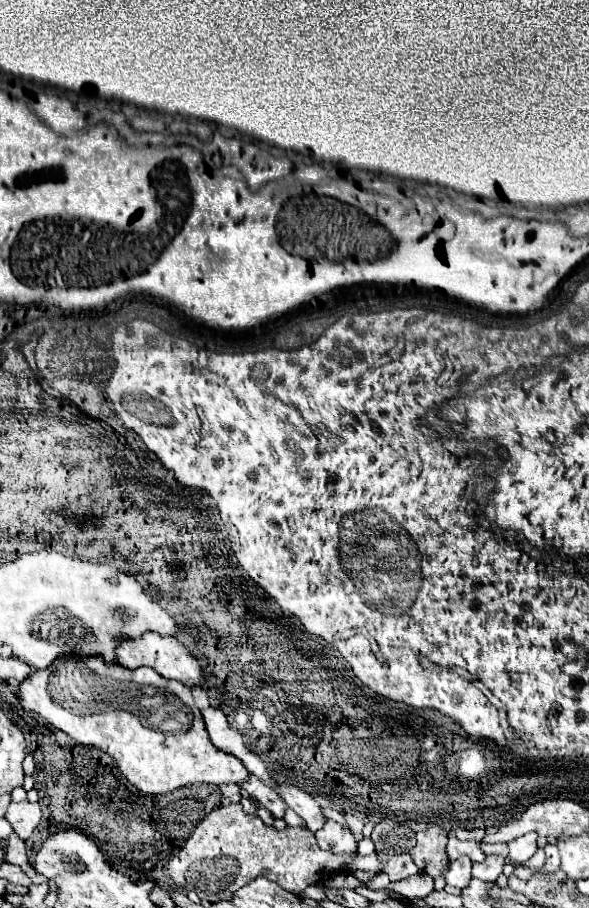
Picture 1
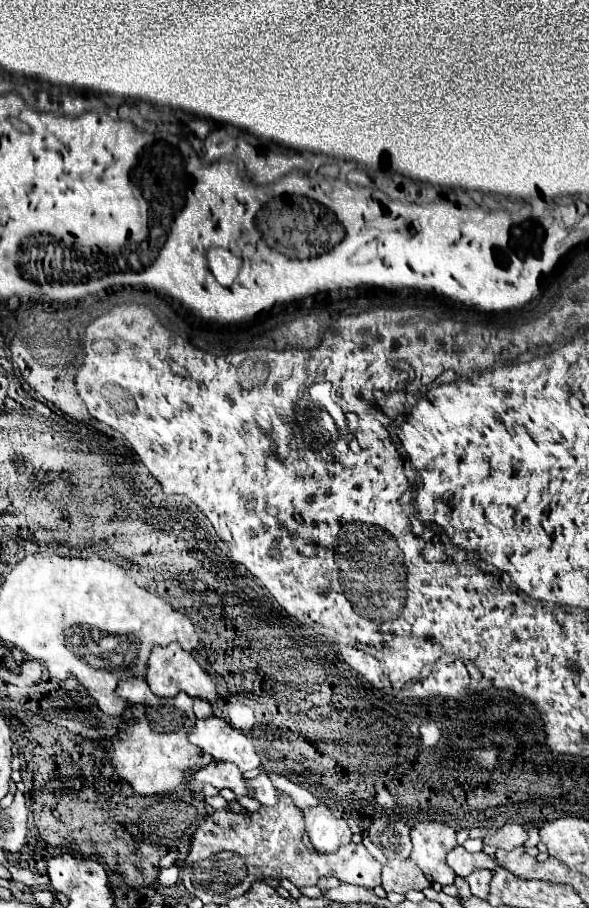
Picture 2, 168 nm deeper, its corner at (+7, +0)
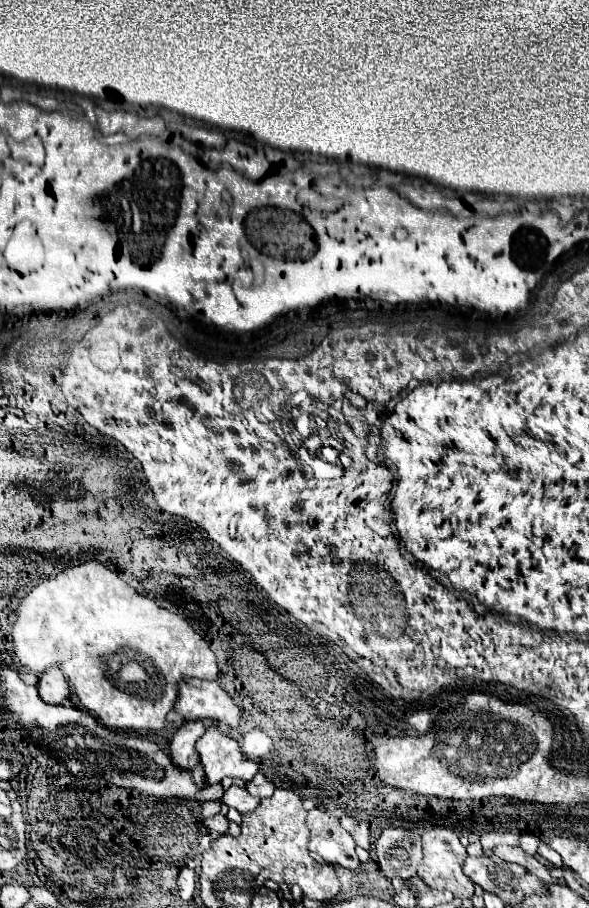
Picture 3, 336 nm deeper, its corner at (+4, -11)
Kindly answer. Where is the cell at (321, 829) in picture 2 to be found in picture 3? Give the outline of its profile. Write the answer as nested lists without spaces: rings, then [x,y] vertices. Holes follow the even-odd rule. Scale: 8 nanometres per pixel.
[[[309,809],[307,827],[311,831],[309,849],[321,855],[327,863],[337,863],[347,869],[357,869],[359,859],[355,855],[353,837],[341,827],[339,821],[333,821],[321,809]]]

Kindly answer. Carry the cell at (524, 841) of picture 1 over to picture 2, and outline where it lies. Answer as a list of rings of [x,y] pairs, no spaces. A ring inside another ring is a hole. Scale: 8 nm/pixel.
[[[508,823],[499,828],[494,836],[484,838],[485,844],[492,844],[496,848],[518,848],[526,842],[526,826],[517,823]]]

